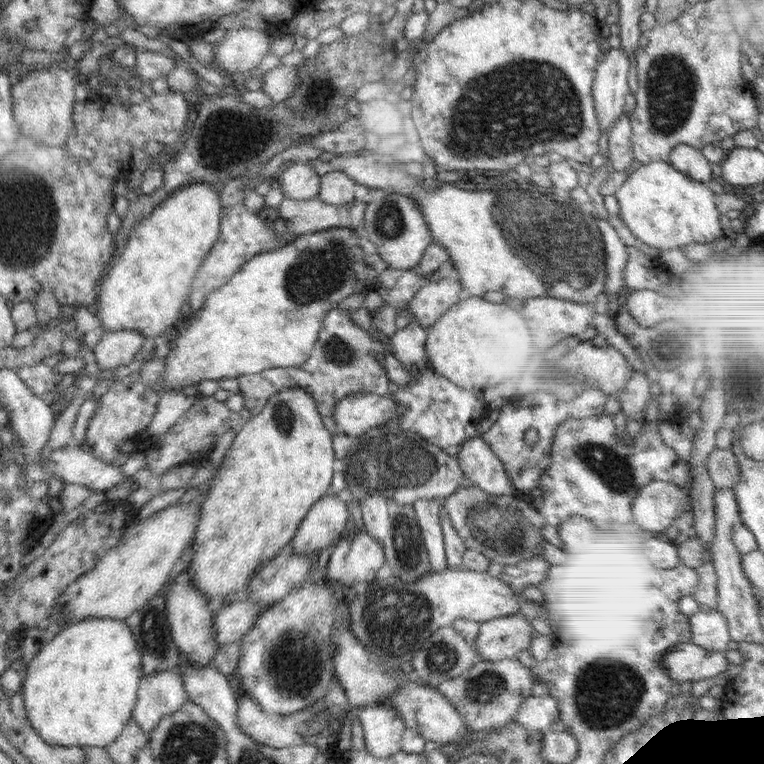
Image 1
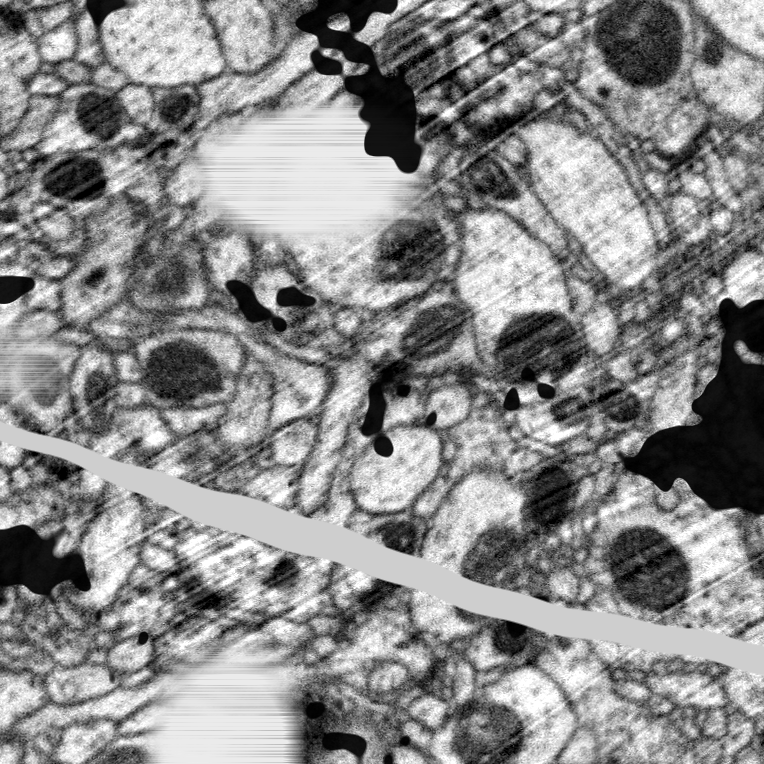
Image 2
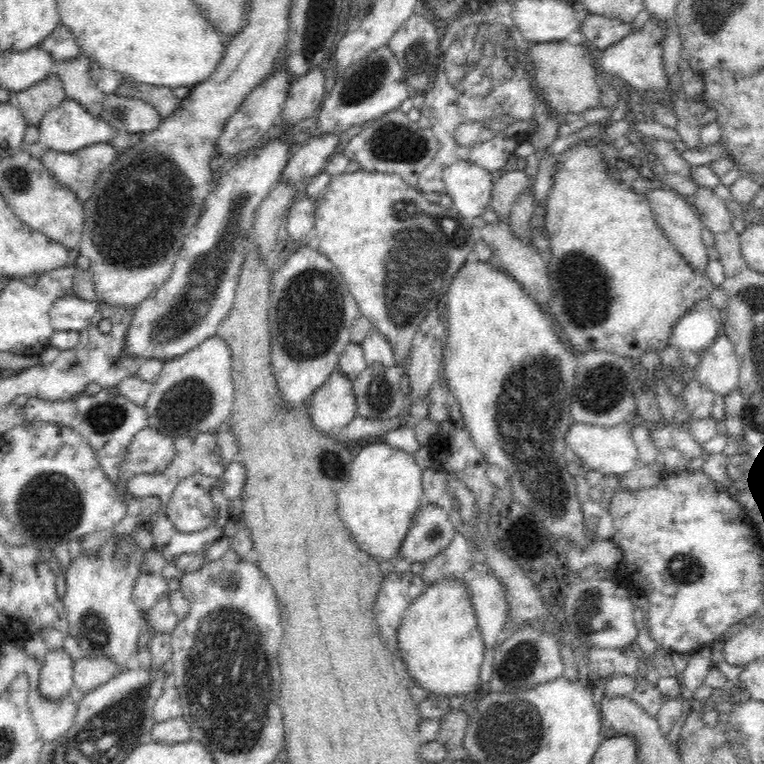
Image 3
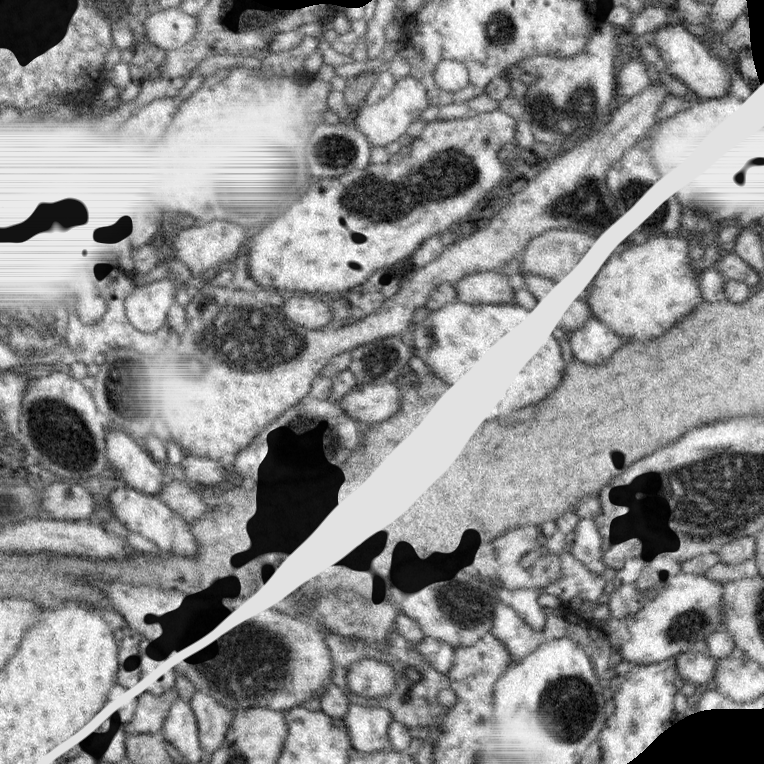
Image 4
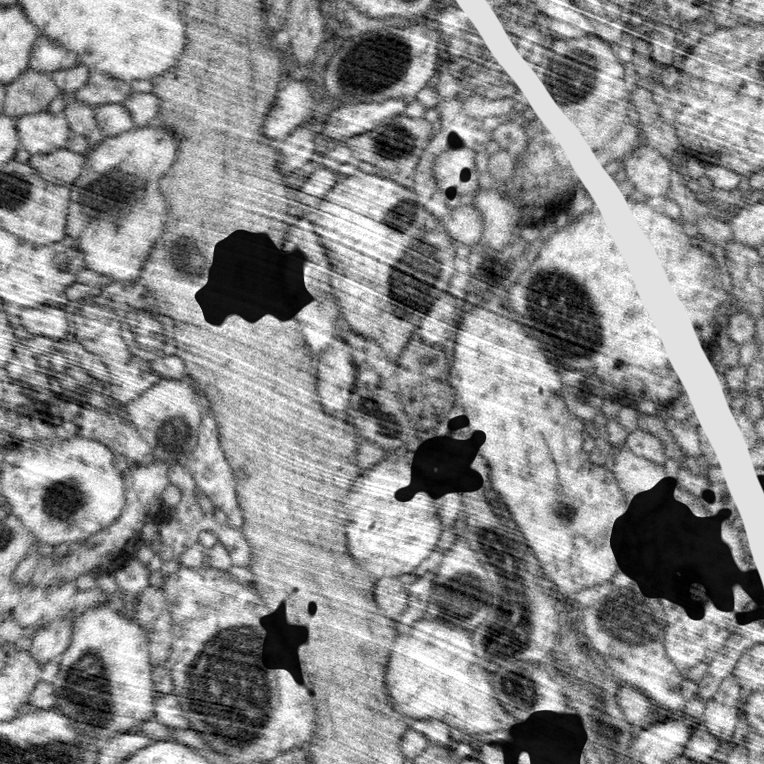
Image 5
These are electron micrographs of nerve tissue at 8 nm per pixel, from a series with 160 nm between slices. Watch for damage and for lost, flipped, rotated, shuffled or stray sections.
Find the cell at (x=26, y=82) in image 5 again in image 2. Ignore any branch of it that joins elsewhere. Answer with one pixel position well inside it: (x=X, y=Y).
(x=42, y=109)

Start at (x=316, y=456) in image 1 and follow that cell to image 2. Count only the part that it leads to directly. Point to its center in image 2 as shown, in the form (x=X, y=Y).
(x=357, y=245)

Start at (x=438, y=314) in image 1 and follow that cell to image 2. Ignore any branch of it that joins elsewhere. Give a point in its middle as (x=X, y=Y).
(x=448, y=406)

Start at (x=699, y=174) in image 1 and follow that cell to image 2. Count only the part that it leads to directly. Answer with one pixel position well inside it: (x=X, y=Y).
(x=580, y=751)

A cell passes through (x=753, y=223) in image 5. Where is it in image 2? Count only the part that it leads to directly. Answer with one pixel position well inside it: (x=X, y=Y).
(x=748, y=275)

